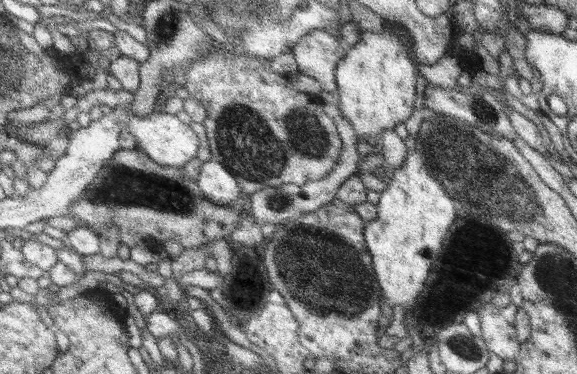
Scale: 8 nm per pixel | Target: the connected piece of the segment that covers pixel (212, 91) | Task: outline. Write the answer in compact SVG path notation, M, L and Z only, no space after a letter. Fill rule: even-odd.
M233 47L222 48L222 50L218 48L208 59L205 59L202 63L197 63L192 69L186 71L186 78L187 83L184 87L192 94L193 98L200 100L209 111L209 118L205 123L205 128L209 136L210 150L213 158L225 163L237 175L246 195L252 196L266 187L280 187L282 185L302 186L310 181L320 180L336 172L336 161L338 161L338 157L341 154L342 142L333 124L333 120L323 112L320 97L294 90L292 85L288 83L286 76L282 76L282 74L272 70L272 62L270 60L242 56Z

